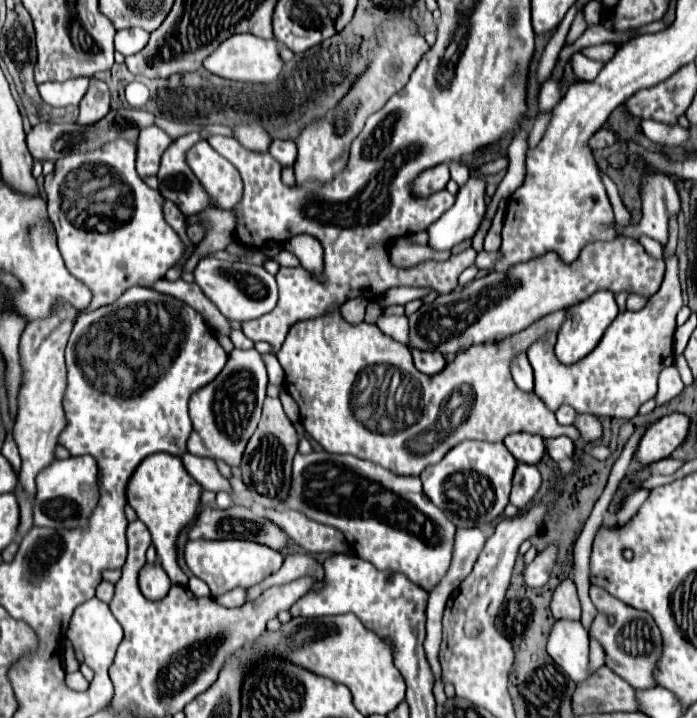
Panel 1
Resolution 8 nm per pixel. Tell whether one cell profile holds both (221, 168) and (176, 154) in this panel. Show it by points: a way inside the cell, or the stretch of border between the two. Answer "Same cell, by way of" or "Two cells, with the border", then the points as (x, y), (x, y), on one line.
Two cells, with the border (201, 139), (188, 150), (186, 160), (197, 176), (197, 179), (206, 189), (206, 192), (213, 199), (214, 206)

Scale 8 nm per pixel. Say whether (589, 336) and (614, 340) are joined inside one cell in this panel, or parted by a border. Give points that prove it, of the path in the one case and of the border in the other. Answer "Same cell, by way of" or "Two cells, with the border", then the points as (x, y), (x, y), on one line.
Two cells, with the border (586, 356), (589, 356), (590, 352), (593, 352), (598, 347), (598, 344), (601, 343), (602, 338), (605, 336), (606, 330), (613, 324), (614, 321)

